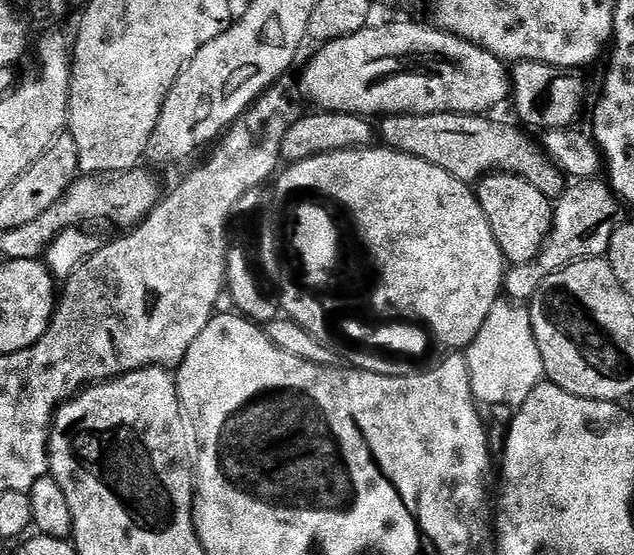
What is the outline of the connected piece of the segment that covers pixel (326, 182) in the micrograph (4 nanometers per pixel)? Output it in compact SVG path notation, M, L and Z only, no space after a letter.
M371 146L369 148L349 148L343 152L329 152L316 158L308 158L299 164L291 164L277 177L276 183L281 188L302 188L313 186L314 188L326 188L326 192L334 192L334 196L342 196L354 212L358 212L358 220L362 220L362 232L366 232L366 240L370 240L370 248L378 252L376 262L382 263L382 280L376 286L376 294L379 298L392 298L392 302L403 308L407 314L417 314L424 318L424 322L434 324L434 329L440 333L443 342L448 342L452 350L465 350L470 343L480 334L480 326L484 326L484 318L488 318L488 310L504 292L504 277L507 270L507 263L502 259L500 246L496 246L496 238L492 238L492 226L488 226L488 218L484 218L484 210L480 206L475 189L462 180L456 179L448 170L440 170L440 166L432 166L432 162L424 162L415 156L409 156L403 152L395 152L389 146Z

